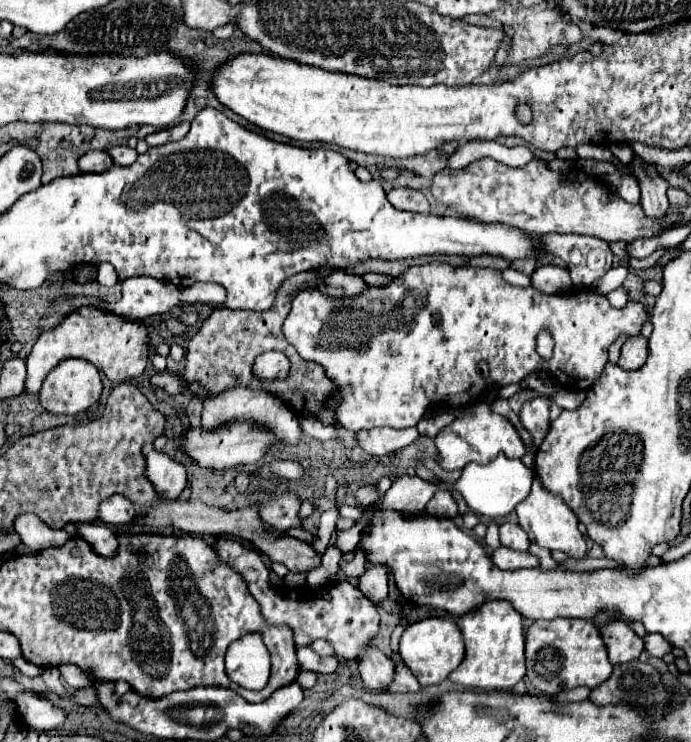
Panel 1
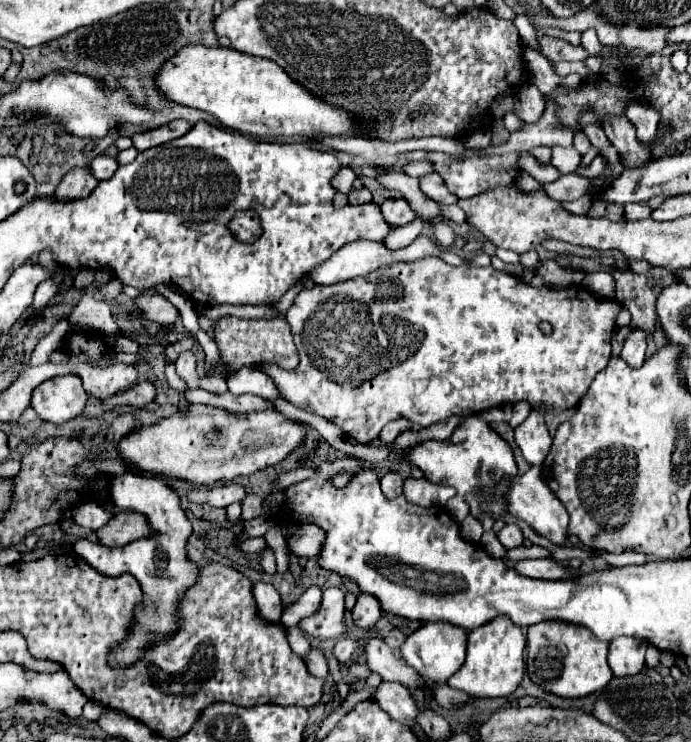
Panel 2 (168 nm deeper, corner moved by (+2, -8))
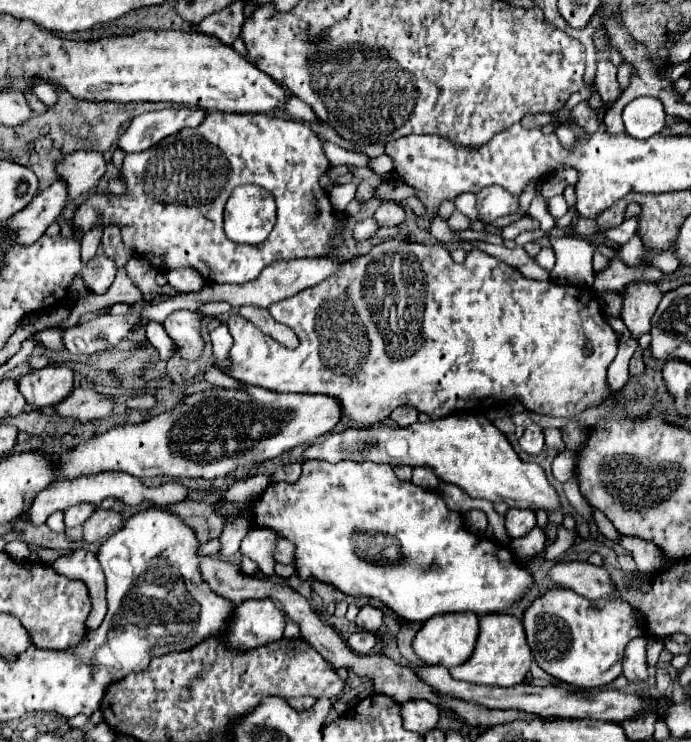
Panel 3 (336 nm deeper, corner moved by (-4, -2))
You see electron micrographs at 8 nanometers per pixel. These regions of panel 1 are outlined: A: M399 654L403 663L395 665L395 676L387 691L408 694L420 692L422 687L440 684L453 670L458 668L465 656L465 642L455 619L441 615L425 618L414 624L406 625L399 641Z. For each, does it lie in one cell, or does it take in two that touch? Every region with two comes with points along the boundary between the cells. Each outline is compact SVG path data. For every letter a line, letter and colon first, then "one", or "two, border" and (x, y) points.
A: two, border (403, 662), (413, 675), (423, 686)

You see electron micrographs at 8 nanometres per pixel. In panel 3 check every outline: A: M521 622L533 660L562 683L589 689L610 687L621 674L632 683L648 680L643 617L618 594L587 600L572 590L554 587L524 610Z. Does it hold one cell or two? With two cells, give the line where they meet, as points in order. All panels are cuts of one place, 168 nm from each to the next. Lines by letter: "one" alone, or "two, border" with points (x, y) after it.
A: two, border (646, 637), (634, 637), (625, 646), (621, 663), (623, 673)

